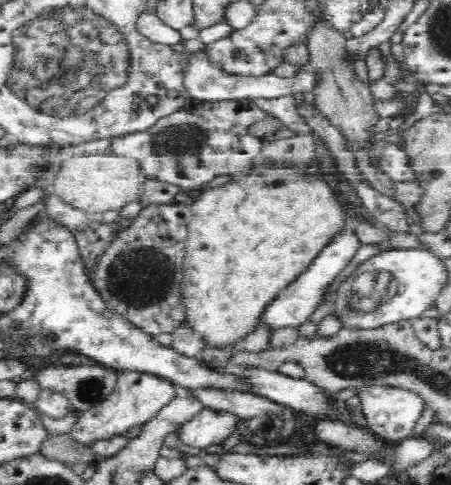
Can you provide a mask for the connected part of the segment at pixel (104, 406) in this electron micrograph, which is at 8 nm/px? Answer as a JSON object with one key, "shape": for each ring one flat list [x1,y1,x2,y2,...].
{"shape":[[122,371,116,388,100,404,97,404,98,406,76,413,78,420,67,433,68,445,88,448,95,446,96,442,136,432,146,422,154,419,164,406,174,400,175,396,176,386,167,380,151,374]]}

